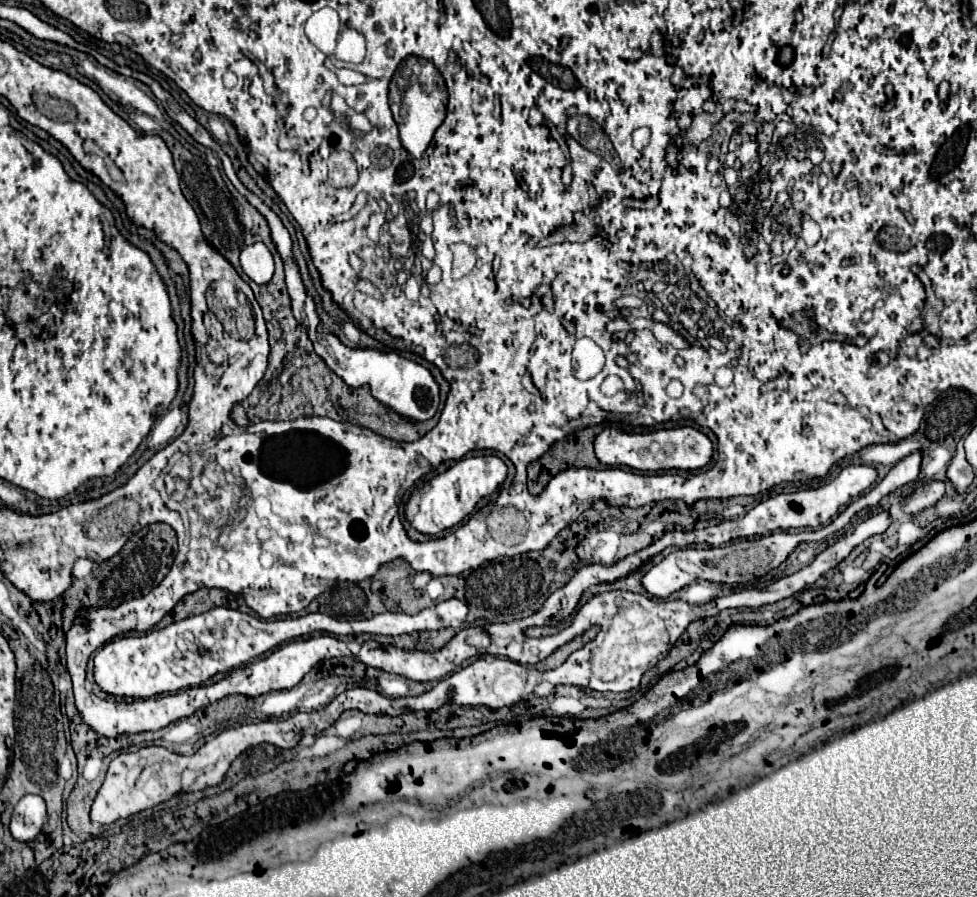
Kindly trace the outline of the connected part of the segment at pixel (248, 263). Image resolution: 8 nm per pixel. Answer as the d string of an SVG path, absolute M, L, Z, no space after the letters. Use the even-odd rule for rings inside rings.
M254 242L246 246L240 254L240 264L244 272L260 286L268 284L274 274L274 258L264 242Z

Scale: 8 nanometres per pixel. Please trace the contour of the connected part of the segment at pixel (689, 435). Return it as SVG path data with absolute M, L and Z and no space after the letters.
M682 426L670 430L656 430L648 434L626 434L616 428L602 430L594 440L596 458L606 466L630 466L640 472L658 470L700 470L712 460L712 442L696 428Z

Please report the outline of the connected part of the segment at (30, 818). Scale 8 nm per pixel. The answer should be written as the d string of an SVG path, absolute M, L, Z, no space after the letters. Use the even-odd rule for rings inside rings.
M26 794L20 798L12 812L10 832L20 842L32 842L46 822L46 804L42 796Z

